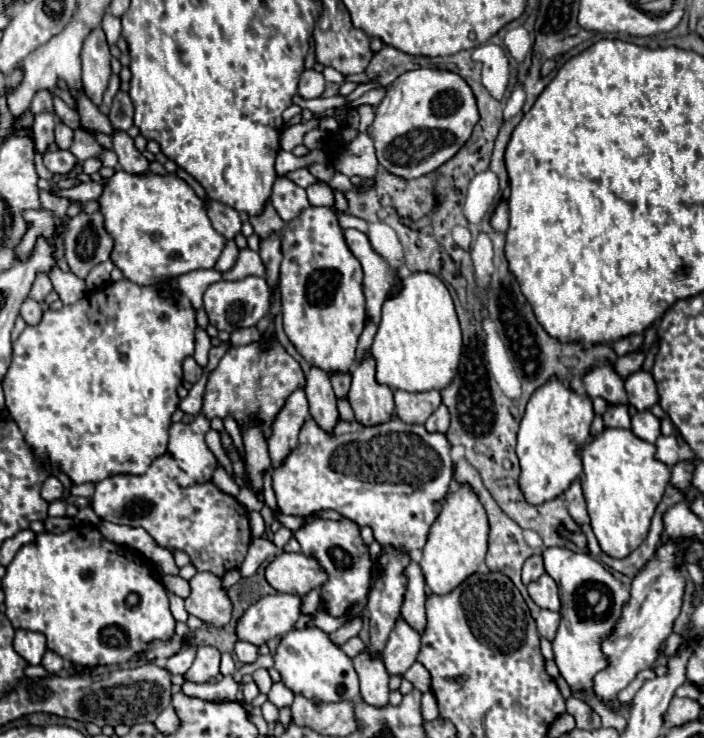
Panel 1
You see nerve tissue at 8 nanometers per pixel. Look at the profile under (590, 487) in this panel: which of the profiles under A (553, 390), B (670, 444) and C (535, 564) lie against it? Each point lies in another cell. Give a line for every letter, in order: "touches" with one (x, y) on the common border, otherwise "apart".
A: touches (580, 457)
B: touches (659, 459)
C: apart

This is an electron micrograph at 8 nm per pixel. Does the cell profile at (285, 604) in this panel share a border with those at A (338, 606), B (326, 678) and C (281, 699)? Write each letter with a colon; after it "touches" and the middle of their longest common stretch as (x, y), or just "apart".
A: apart
B: touches (288, 631)
C: apart

